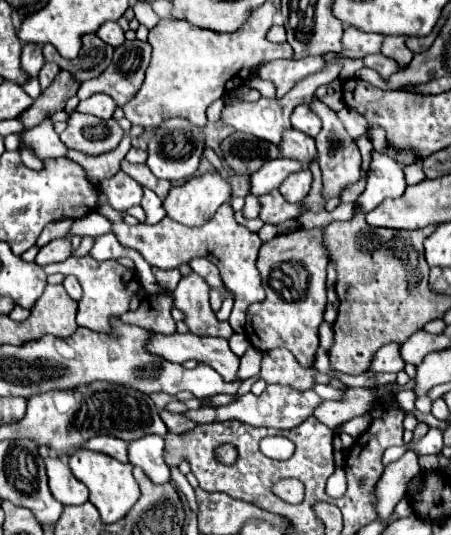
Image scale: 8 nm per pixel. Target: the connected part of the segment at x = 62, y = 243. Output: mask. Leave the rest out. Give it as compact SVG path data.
M54 239L48 245L44 245L38 255L36 255L36 263L38 265L48 265L48 263L56 263L56 261L64 261L68 255L72 253L72 243L70 239Z

